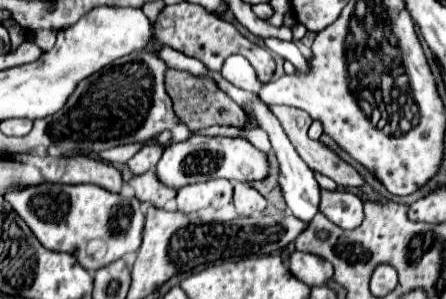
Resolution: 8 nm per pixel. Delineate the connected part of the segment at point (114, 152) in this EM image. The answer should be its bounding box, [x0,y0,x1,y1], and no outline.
[104,143,144,163]

